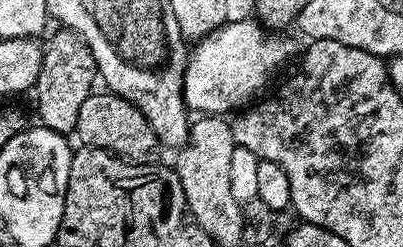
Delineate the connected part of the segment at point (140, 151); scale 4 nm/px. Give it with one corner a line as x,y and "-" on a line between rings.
94,93
86,97
82,109
78,112
78,121
74,132
75,138
80,138
79,142
85,147
97,147
108,154
117,156
127,162
137,165
152,165
157,162
156,159
162,152
162,144
159,137
154,133
150,121
144,114
132,104
131,98
115,93

